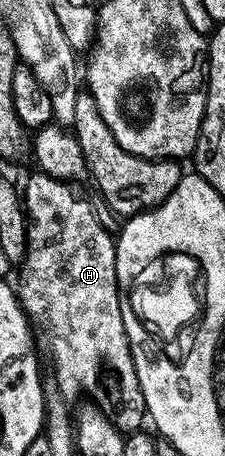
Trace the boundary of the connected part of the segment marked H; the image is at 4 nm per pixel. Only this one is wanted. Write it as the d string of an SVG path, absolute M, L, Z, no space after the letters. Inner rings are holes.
M39 170L33 171L33 173L33 176L25 184L22 184L22 203L28 213L30 223L28 225L28 254L24 257L22 267L19 269L19 271L21 270L20 288L18 284L20 306L33 321L41 320L44 323L45 330L48 331L48 352L52 355L52 368L56 371L57 376L55 376L55 379L65 389L77 388L78 391L85 392L88 395L87 399L108 416L110 422L120 433L131 434L141 431L142 424L140 423L146 420L146 409L144 407L144 395L140 386L141 375L134 366L134 358L130 354L130 342L126 338L126 326L123 322L125 305L120 304L120 284L116 281L118 273L116 270L116 241L113 233L110 234L104 229L104 224L96 217L91 202L86 197L79 196L72 189L75 187L69 181L47 176L45 172Z

